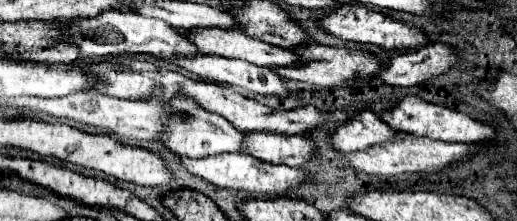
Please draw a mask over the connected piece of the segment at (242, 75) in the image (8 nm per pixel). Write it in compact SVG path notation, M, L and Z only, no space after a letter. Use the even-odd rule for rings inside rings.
M198 54L194 58L176 58L172 62L200 76L202 80L230 84L240 90L248 90L264 96L276 96L280 100L292 98L292 94L286 90L284 78L280 78L280 74L276 74L272 68L254 66L244 60L228 60L228 58L204 56L204 54Z

